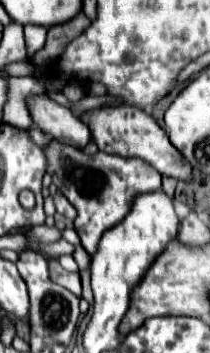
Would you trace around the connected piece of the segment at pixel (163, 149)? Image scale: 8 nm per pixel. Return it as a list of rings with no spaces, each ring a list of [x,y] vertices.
[[[124,104],[124,106],[102,106],[102,108],[88,110],[88,112],[80,114],[80,118],[84,124],[88,124],[90,136],[100,150],[104,150],[108,154],[116,154],[116,156],[126,156],[126,158],[130,158],[130,156],[142,158],[144,162],[152,164],[164,176],[172,176],[178,180],[192,180],[190,164],[170,144],[166,132],[156,124],[156,120],[146,110],[136,108],[136,106],[128,106],[128,104]]]

